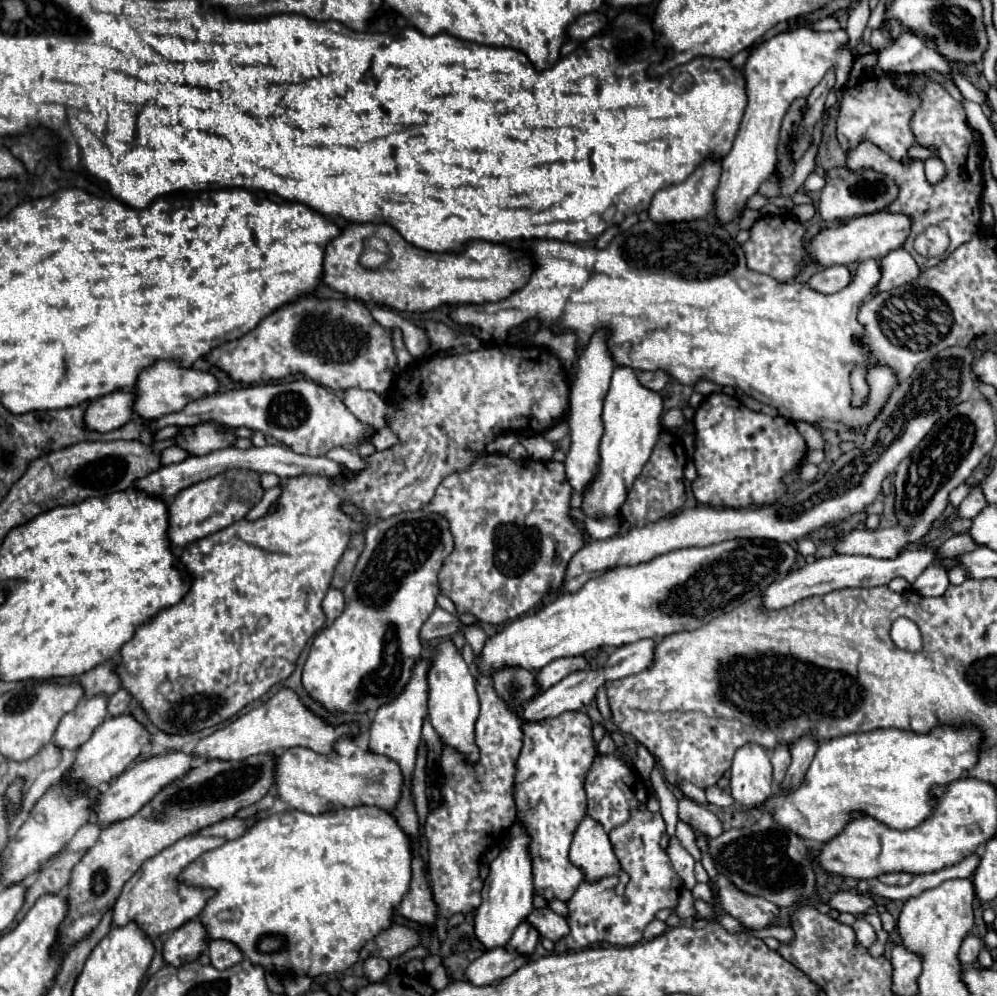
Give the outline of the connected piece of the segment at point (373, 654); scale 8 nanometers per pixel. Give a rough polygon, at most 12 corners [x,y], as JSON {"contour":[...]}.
{"contour":[[427,509],[365,531],[303,687],[377,709],[421,655],[453,547]]}

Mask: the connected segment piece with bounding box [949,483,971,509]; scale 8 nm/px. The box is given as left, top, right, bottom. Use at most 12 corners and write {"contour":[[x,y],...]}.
{"contour":[[959,485],[949,495],[951,505],[957,509],[967,497],[971,485]]}

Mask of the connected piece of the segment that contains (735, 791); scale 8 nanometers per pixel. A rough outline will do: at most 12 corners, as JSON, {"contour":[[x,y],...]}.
{"contour":[[737,749],[731,795],[743,811],[773,793],[769,755]]}

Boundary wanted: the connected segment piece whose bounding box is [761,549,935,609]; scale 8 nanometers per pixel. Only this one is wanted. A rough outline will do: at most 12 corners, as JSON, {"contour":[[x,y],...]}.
{"contour":[[833,555],[789,571],[761,595],[783,609],[843,587],[913,583],[935,555]]}

